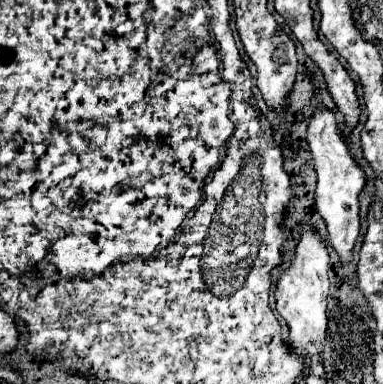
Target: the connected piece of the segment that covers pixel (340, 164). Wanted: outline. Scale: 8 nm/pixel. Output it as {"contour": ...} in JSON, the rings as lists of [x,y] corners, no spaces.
{"contour":[[[318,107],[308,123],[306,141],[310,155],[314,159],[314,171],[318,175],[316,185],[316,211],[322,215],[328,227],[328,241],[340,255],[342,263],[352,261],[352,247],[360,235],[360,217],[358,217],[358,193],[362,191],[366,177],[364,171],[352,161],[346,143],[340,137],[336,113],[326,107]]]}

